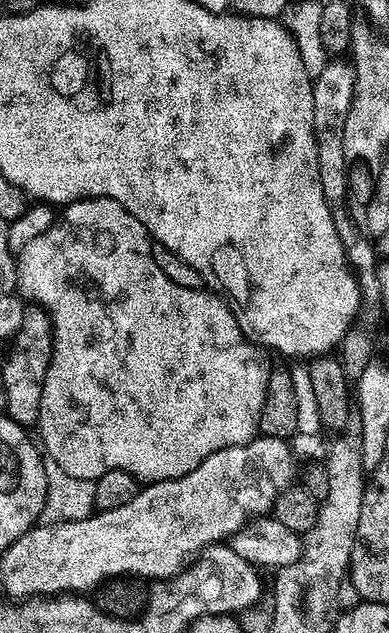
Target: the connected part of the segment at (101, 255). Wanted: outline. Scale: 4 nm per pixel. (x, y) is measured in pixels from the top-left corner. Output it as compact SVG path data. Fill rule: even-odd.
M84 198L81 202L70 203L55 225L41 232L41 236L30 244L25 244L17 256L18 293L47 311L51 318L51 330L55 334L55 347L51 349L51 363L43 381L41 412L37 423L39 434L43 437L41 446L46 453L47 450L51 453L52 460L59 465L56 467L62 473L76 480L94 480L105 476L105 472L120 470L132 474L143 484L167 482L171 478L185 476L213 452L221 452L230 446L245 446L259 434L259 421L263 419L263 406L267 403L267 388L271 384L272 372L272 367L267 366L266 356L262 354L264 351L245 333L242 321L226 297L218 293L210 294L207 288L182 286L174 282L160 268L156 251L151 251L151 246L153 239L141 220L130 214L117 199Z

